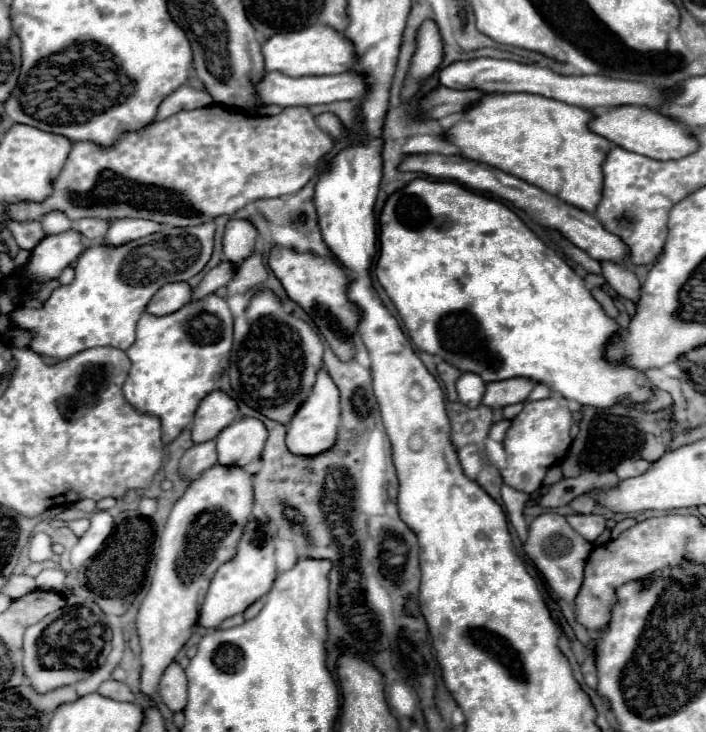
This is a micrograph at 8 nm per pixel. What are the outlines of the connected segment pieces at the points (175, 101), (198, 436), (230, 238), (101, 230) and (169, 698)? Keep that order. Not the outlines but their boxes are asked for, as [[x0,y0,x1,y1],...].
[[155,85,213,121],[193,391,239,443],[223,219,259,265],[75,219,113,241],[159,663,187,711]]

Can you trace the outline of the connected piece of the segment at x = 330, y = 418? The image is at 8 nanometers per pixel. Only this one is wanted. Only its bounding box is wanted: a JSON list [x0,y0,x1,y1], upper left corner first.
[287,371,341,455]

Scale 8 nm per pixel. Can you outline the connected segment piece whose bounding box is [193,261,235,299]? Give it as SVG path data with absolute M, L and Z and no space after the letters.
M221 261L217 267L213 267L203 281L193 289L193 299L203 299L209 293L215 293L219 287L227 285L231 277L235 275L235 265L229 261Z

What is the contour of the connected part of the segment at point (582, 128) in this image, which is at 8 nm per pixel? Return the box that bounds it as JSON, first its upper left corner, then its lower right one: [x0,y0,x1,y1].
[447,93,613,213]

